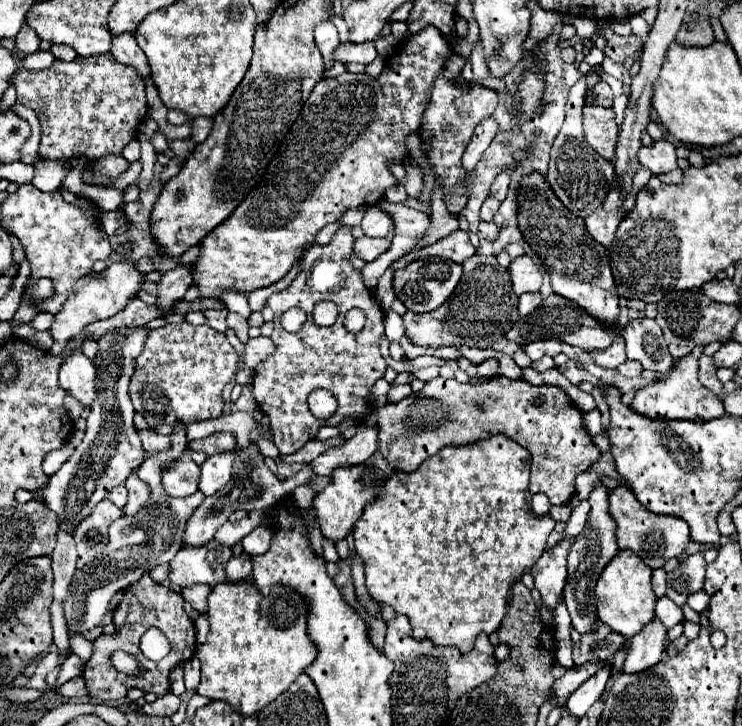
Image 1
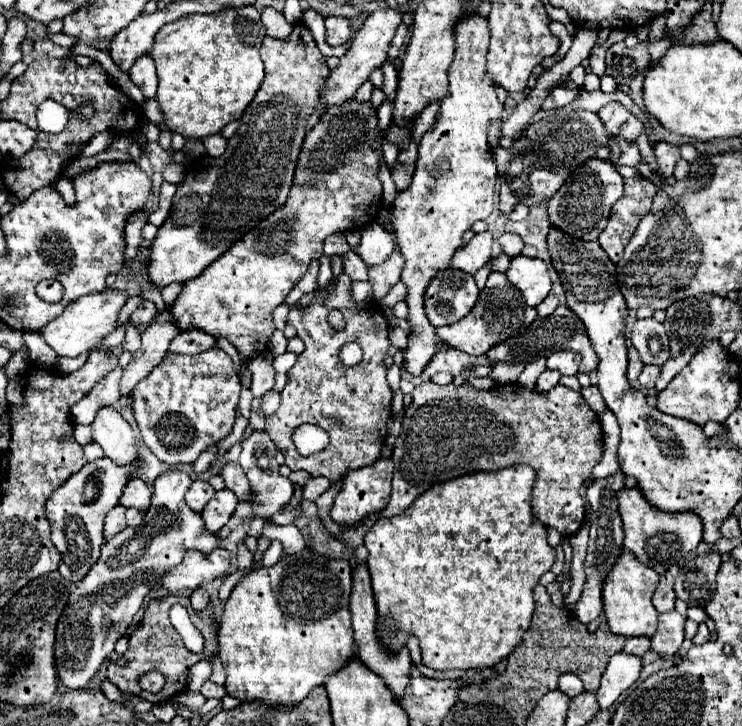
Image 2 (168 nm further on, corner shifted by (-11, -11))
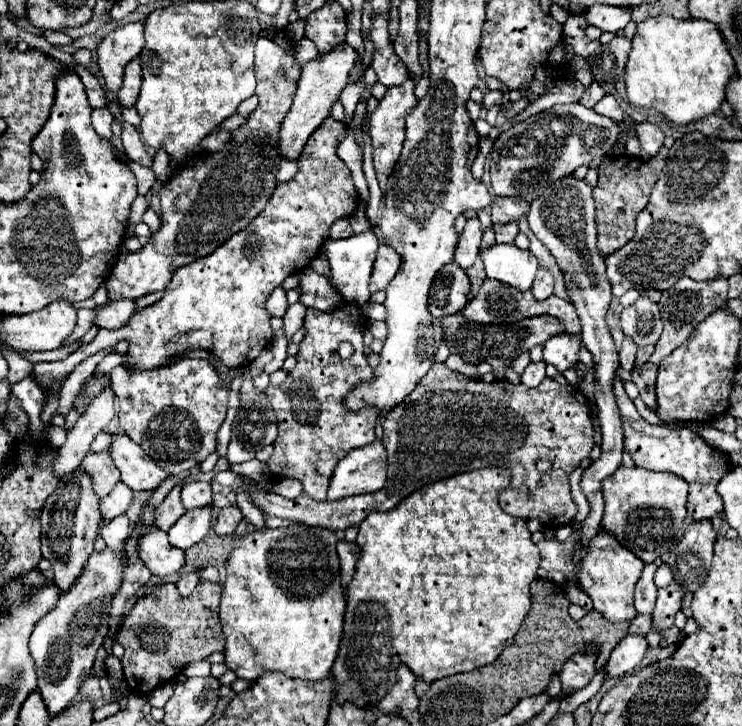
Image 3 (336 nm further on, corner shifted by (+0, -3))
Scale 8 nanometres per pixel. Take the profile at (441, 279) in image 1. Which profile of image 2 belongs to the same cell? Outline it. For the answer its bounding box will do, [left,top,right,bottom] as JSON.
[424,268,478,328]

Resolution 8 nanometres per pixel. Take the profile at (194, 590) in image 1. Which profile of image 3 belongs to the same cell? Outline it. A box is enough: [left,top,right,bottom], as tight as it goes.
[177,572,199,596]

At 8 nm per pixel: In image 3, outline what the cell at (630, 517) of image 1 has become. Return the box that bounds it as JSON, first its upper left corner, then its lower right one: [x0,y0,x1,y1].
[601,466,687,564]

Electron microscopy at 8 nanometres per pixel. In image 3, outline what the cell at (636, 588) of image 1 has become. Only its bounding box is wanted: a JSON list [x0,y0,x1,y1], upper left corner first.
[577,530,643,622]

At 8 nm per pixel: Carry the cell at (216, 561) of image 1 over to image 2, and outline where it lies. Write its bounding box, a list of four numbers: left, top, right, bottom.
[162,548,232,594]

